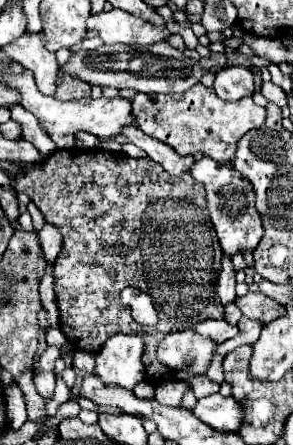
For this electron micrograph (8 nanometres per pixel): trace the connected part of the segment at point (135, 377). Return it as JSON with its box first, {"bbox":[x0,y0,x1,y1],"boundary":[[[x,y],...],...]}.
{"bbox":[96,333,146,389],"boundary":[[[116,333],[96,353],[96,375],[102,377],[106,385],[114,383],[124,389],[132,389],[146,377],[142,355],[142,335]]]}

